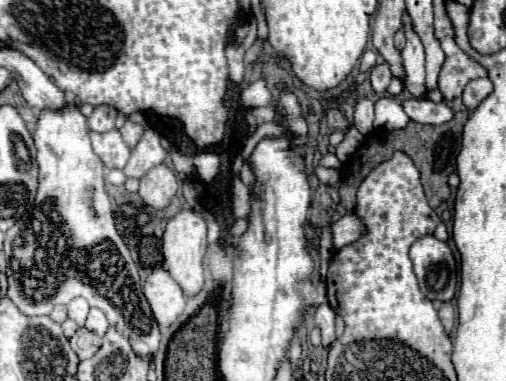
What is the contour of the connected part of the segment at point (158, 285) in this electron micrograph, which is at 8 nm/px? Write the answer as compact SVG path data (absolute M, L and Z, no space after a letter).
M155 268L151 270L145 286L143 286L143 294L153 310L153 316L159 324L161 330L169 328L179 314L185 308L185 294L179 288L179 284L169 276L167 268Z

